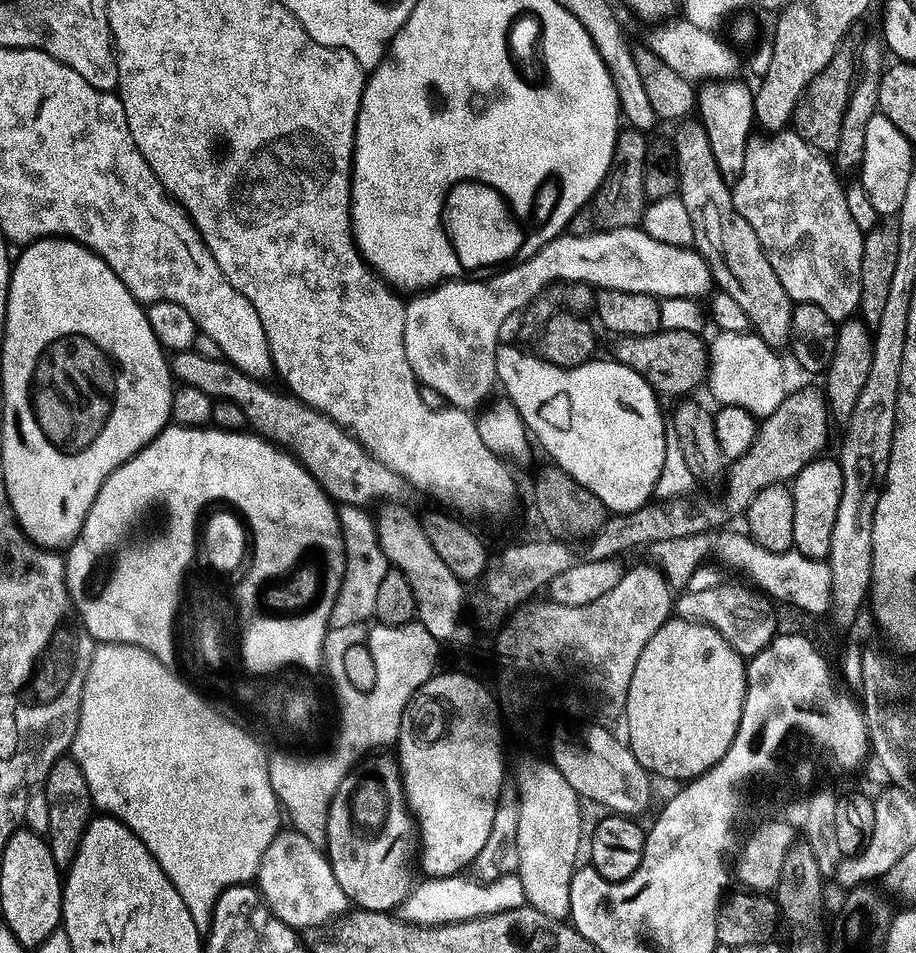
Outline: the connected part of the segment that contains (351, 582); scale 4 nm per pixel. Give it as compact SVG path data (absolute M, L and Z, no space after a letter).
M341 505L339 507L338 514L339 514L339 520L340 520L340 527L343 530L344 546L347 550L347 572L344 575L343 586L342 586L342 590L339 592L338 602L335 604L334 614L331 616L330 626L332 628L338 628L338 627L346 628L346 626L367 623L368 621L371 621L373 619L373 616L375 615L376 608L377 608L379 587L382 586L382 581L384 578L386 578L386 574L390 570L390 565L389 565L388 559L386 558L384 554L384 551L382 551L381 546L380 546L380 539L377 534L375 519L373 517L370 518L368 516L369 513L365 509L350 507L348 505Z

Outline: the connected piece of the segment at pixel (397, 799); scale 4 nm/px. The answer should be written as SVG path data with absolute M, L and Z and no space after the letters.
M376 754L365 759L336 791L328 815L326 854L332 863L334 878L338 878L338 886L342 886L342 894L346 894L349 902L366 912L392 914L395 908L405 907L418 884L418 825L404 796L399 759L395 755L384 755L388 754Z

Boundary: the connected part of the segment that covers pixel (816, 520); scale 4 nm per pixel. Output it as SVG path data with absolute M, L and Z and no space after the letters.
M817 458L796 476L791 485L794 494L795 551L810 560L827 561L834 542L834 522L838 522L838 506L842 506L844 469L835 459Z

